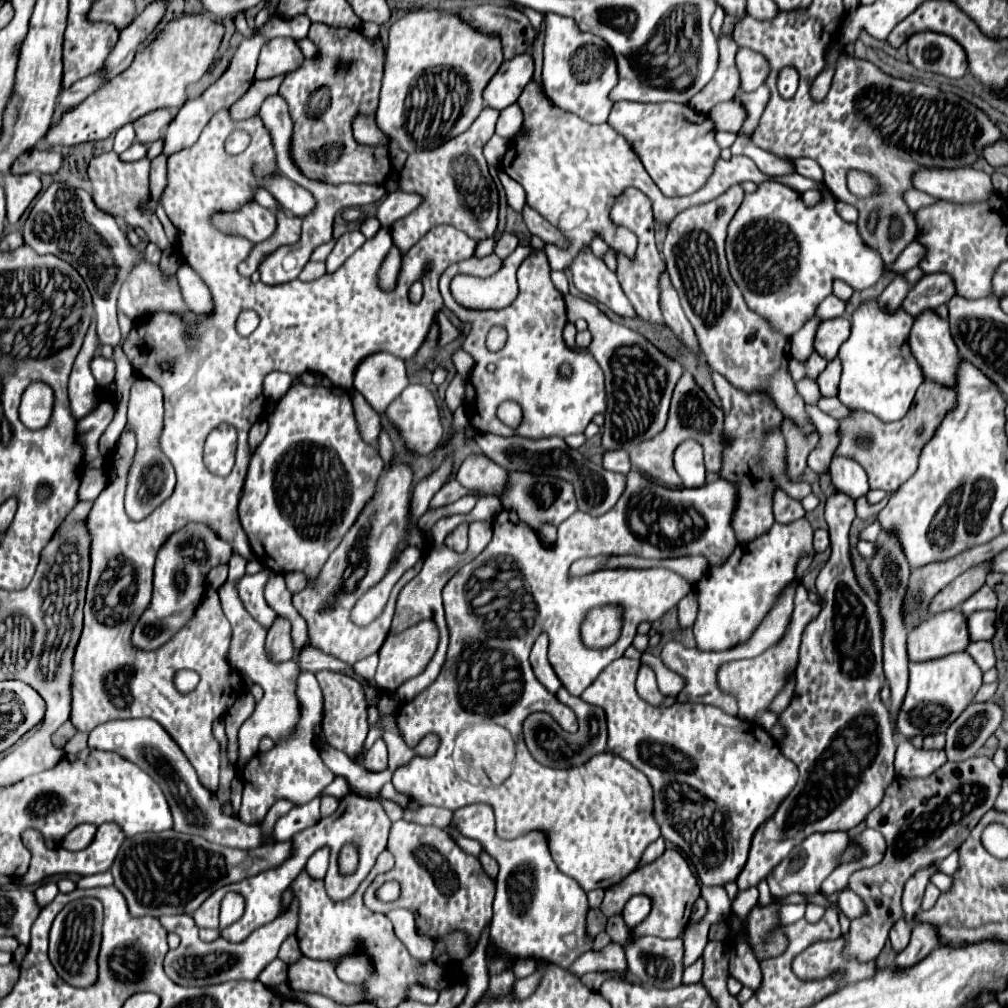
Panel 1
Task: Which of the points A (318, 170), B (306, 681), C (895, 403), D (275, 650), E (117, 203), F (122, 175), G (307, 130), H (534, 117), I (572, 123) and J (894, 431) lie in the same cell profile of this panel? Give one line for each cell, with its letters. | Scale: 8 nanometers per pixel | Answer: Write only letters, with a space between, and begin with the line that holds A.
A G
B
C
D
E F
H I
J

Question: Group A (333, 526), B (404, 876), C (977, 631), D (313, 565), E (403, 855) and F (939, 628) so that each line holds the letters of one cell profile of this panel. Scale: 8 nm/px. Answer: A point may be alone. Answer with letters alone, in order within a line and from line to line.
A D
B E
C
F

